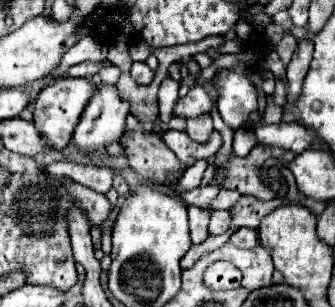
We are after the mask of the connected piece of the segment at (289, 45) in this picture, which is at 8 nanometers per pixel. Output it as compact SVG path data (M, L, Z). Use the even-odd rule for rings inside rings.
M284 34L282 36L282 40L274 46L274 50L276 50L276 54L280 56L280 60L284 62L284 64L288 64L290 62L290 58L292 58L292 52L296 50L296 38L292 36L292 34Z

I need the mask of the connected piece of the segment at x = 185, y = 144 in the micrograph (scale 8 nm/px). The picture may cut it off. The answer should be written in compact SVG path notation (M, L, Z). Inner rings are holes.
M178 130L164 132L162 140L178 156L178 160L184 166L192 166L200 158L204 158L204 160L212 158L218 152L218 148L222 146L222 136L218 132L212 132L212 136L206 144L194 144L194 140L190 140L186 136L186 132L178 132Z

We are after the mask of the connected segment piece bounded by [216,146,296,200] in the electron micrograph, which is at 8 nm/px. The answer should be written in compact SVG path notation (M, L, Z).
M254 146L246 158L240 158L232 152L226 162L216 166L216 168L222 168L222 174L224 174L222 188L238 190L240 194L250 192L258 200L276 198L276 192L264 186L258 178L258 166L262 166L262 162L266 162L269 158L277 158L277 154L280 154L286 163L290 163L296 156L292 150L276 148L276 146Z

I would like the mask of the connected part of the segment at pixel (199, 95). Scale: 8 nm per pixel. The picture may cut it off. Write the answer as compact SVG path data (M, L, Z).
M194 86L190 88L190 92L180 98L176 102L176 108L172 110L172 116L178 116L178 118L196 118L200 114L206 114L212 110L212 100L208 96L208 92L202 88L202 86Z

